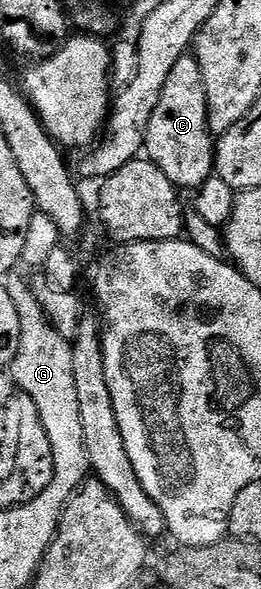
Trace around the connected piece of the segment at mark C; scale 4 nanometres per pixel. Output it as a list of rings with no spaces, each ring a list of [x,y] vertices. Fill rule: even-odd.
[[[185,55],[174,63],[174,71],[170,71],[166,87],[162,87],[162,99],[158,99],[154,115],[150,115],[143,148],[147,160],[154,162],[177,190],[195,191],[206,178],[213,176],[214,137],[208,128],[206,87],[195,56]]]

